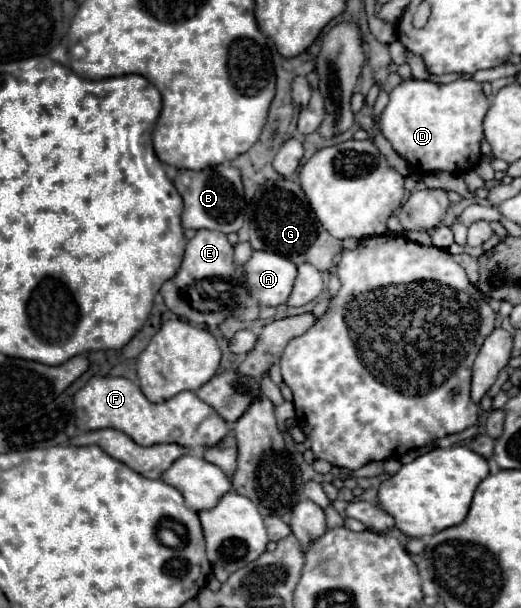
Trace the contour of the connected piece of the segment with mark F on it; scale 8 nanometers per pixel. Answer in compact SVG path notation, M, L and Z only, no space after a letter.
M91 377L83 389L75 393L75 415L77 415L77 427L81 431L93 431L93 429L119 429L127 433L137 445L149 447L149 445L159 445L159 443L177 443L185 449L197 449L197 447L211 447L219 445L223 437L229 433L229 423L211 409L205 401L201 401L193 391L181 391L175 397L171 397L165 403L151 403L147 397L141 393L139 385L125 379L125 377Z

